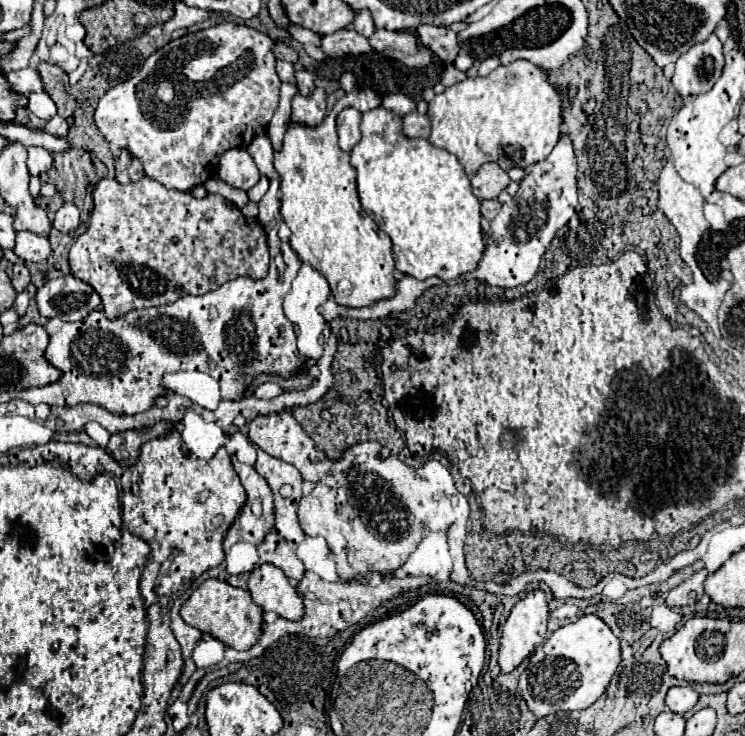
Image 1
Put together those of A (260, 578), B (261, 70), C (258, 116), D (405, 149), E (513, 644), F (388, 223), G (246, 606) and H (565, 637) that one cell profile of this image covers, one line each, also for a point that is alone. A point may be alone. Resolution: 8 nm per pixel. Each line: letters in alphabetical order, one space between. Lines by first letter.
A
B C
D F
E
G
H

